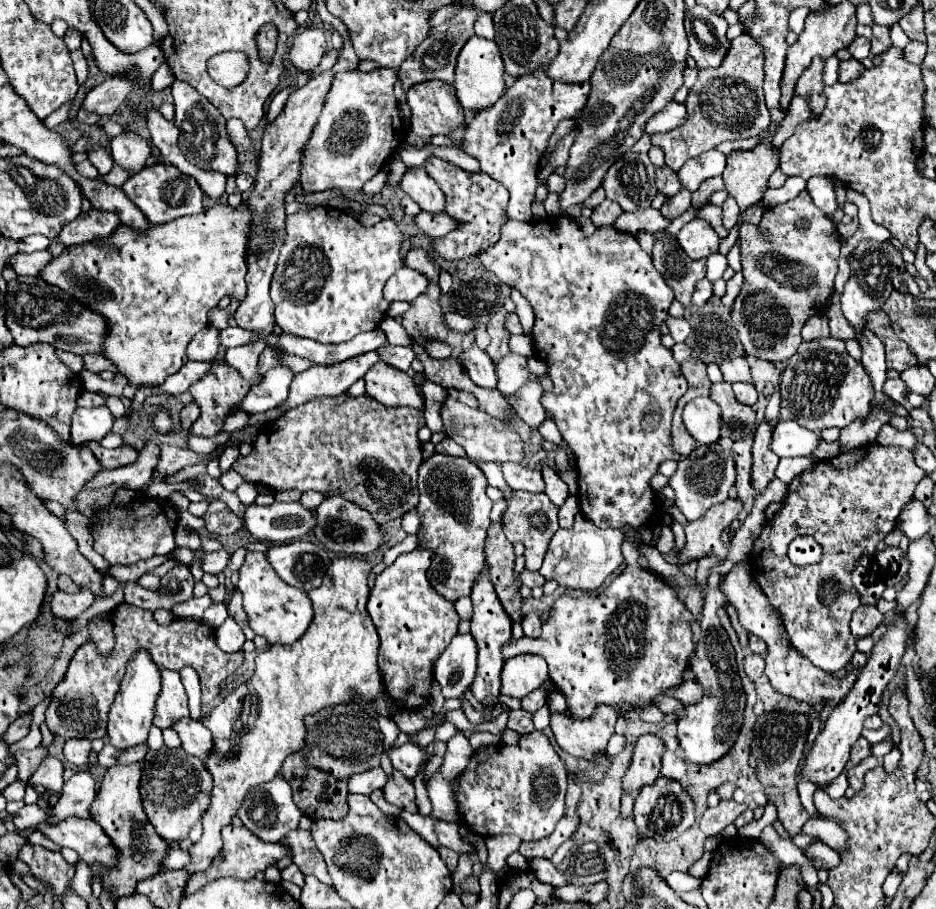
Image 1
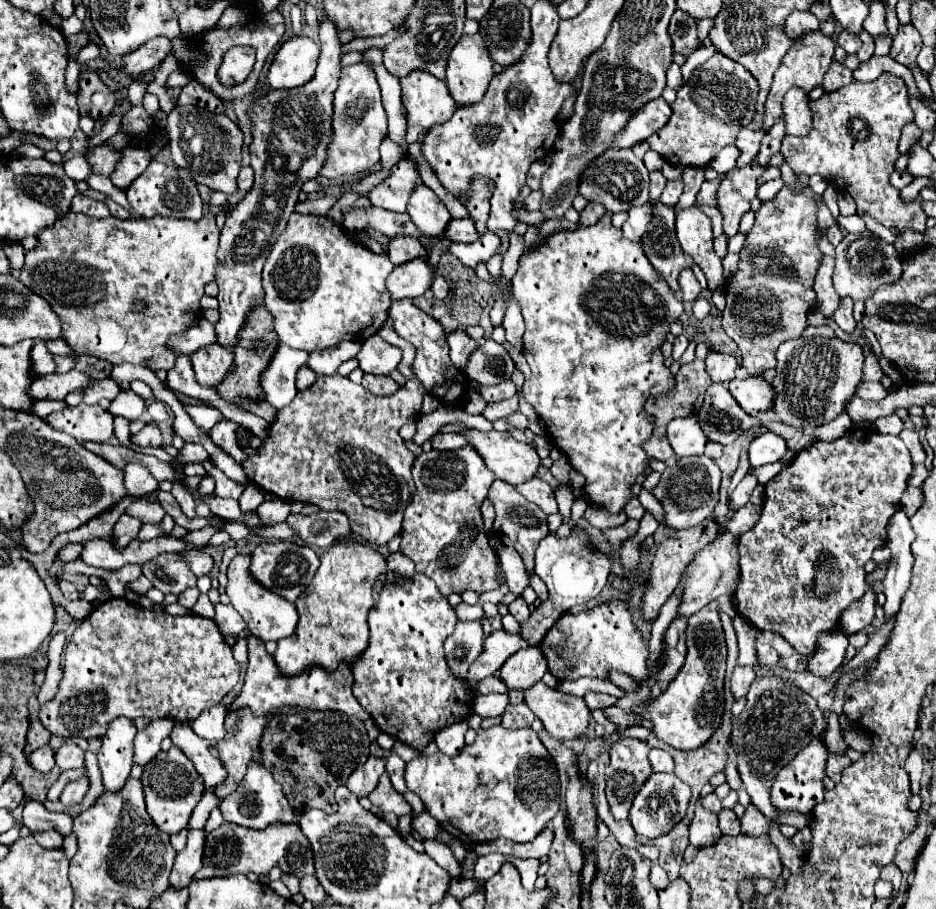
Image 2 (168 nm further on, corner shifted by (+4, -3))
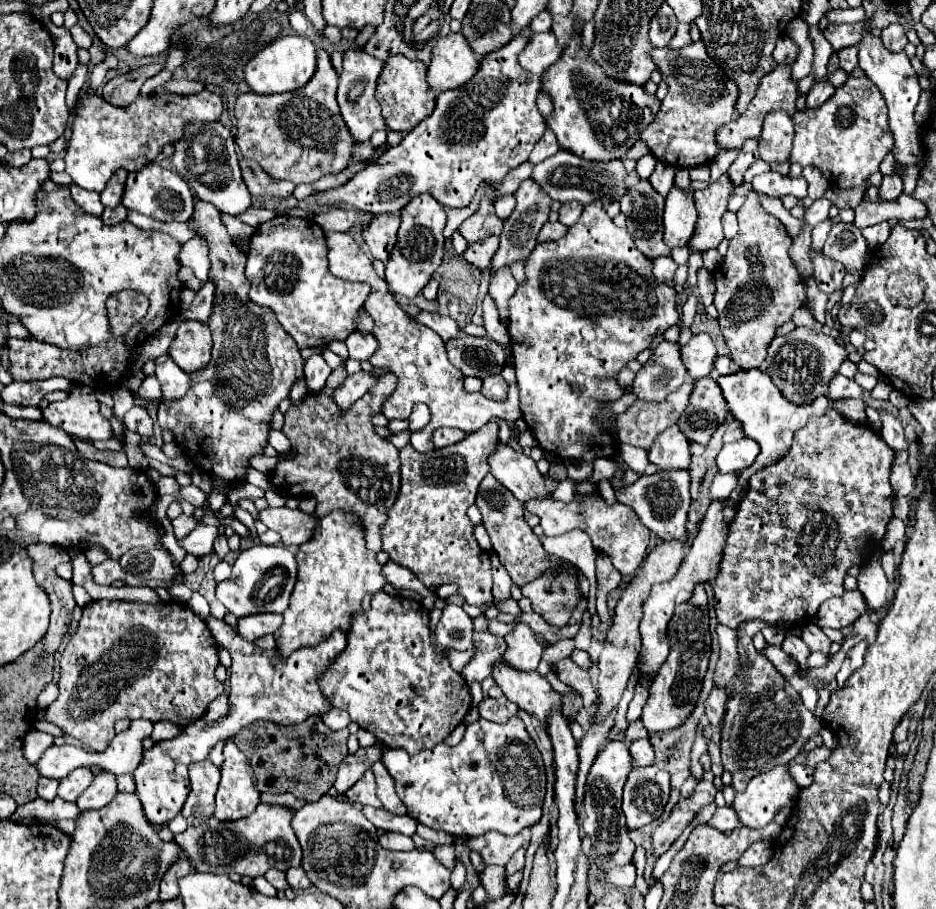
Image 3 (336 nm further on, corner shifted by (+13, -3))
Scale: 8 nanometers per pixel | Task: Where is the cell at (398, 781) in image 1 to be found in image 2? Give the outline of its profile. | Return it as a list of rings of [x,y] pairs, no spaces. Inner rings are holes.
[[[387,773],[381,775],[379,779],[379,785],[375,791],[369,793],[369,801],[381,809],[383,813],[395,813],[397,817],[403,817],[403,815],[409,815],[411,813],[411,805],[405,801],[403,795],[399,795],[393,785],[391,785],[391,779]]]

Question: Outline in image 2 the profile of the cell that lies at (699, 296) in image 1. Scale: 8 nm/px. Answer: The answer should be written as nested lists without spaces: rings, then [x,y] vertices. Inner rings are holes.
[[[685,269],[681,273],[679,283],[681,283],[681,297],[683,297],[683,301],[695,301],[701,295],[701,285],[695,279],[695,275],[693,275],[691,269]]]

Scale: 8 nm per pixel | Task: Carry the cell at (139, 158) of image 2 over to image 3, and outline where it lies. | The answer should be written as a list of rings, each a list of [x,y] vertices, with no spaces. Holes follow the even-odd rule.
[[[116,171],[116,175],[112,175],[112,179],[108,181],[108,187],[100,193],[104,207],[118,207],[122,203],[122,193],[124,193],[124,183],[126,183],[126,171]]]

